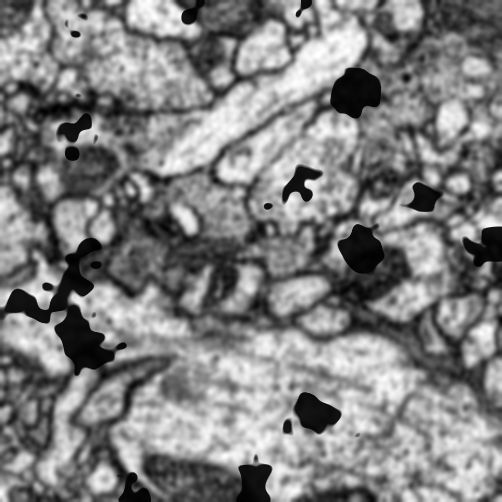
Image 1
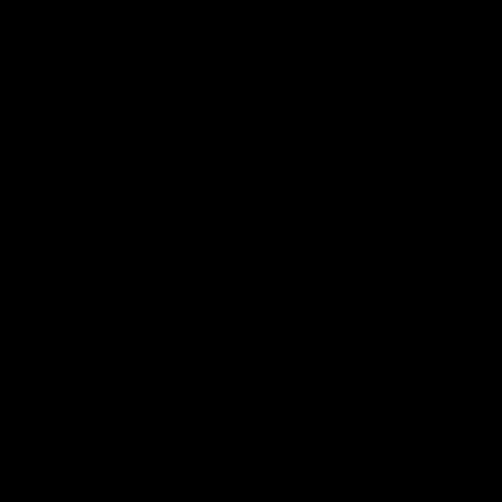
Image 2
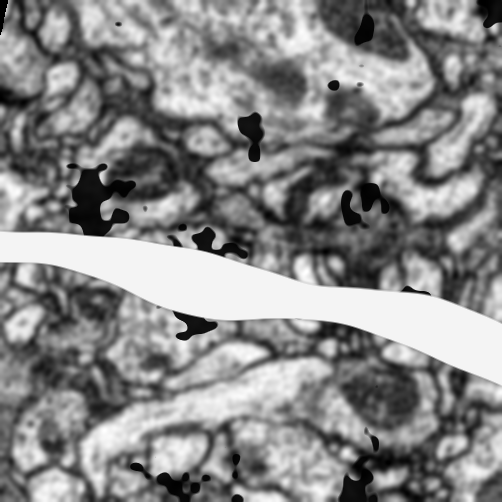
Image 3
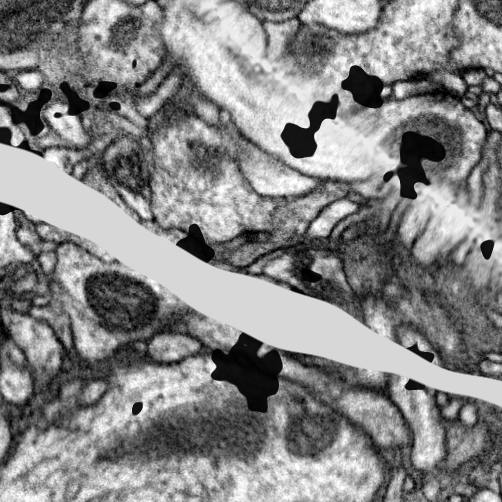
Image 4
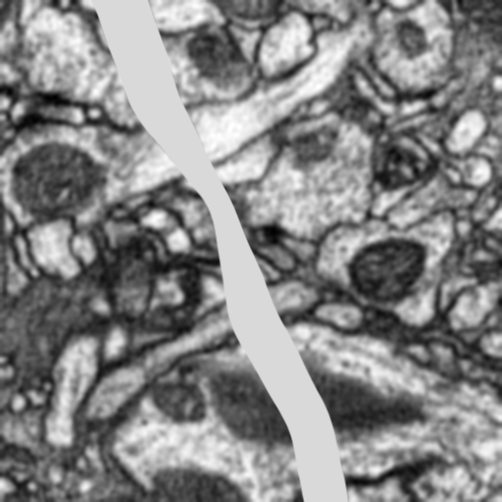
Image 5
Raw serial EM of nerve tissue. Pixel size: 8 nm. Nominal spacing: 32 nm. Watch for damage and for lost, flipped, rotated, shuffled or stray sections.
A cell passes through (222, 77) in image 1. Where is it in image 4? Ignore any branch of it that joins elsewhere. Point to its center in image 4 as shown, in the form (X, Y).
(279, 35)

